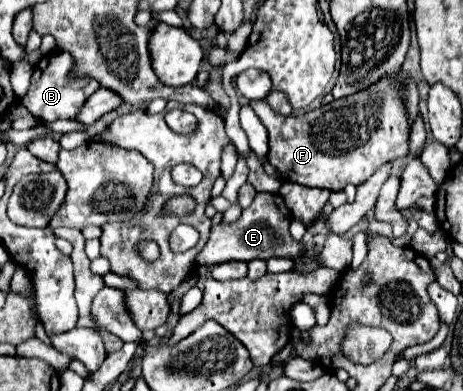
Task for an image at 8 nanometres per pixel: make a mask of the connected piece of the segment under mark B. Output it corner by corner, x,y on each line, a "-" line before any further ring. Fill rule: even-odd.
54,52
50,56
44,56
36,66
34,66
34,74
32,74
32,82
30,82
30,90
18,98
18,102
38,120
42,122
52,122
58,119
71,119
76,112
79,112
82,105
90,97
92,92
96,92
100,88
100,84
96,80
84,78
84,80
74,80
68,82
68,72
72,68
72,56
64,54
64,52

